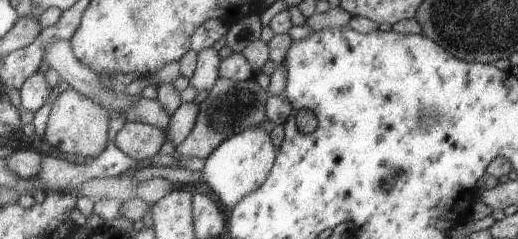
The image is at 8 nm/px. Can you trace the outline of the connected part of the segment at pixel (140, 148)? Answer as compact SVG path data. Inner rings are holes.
M126 121L114 136L114 146L134 160L144 160L158 153L165 139L162 129L146 123Z

